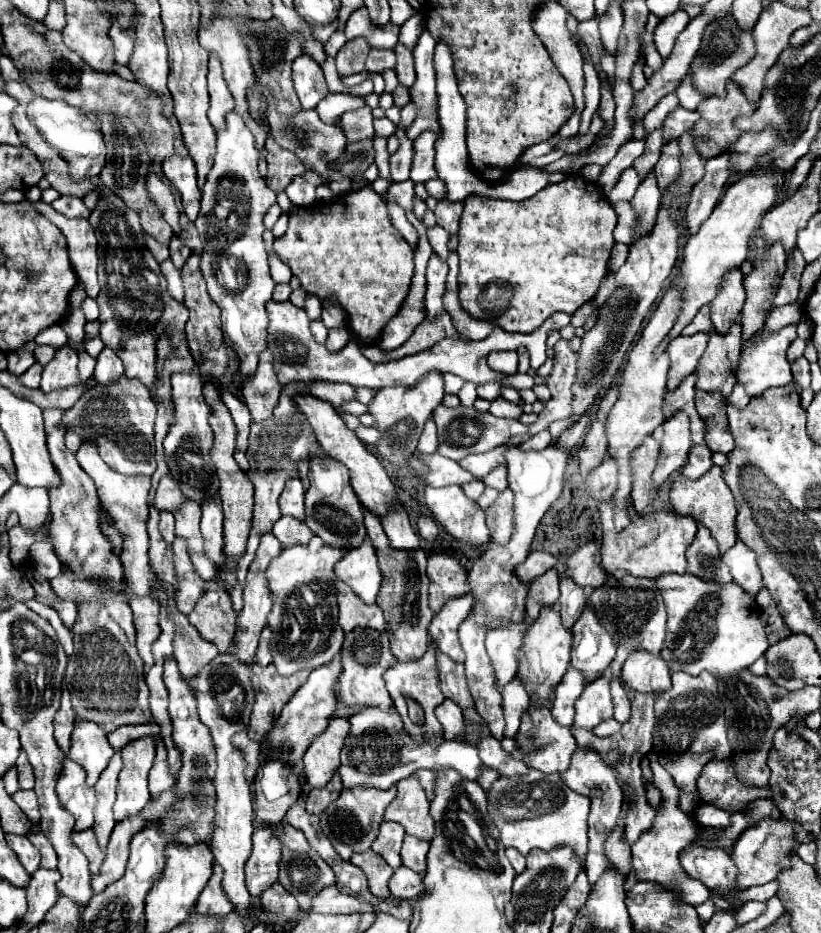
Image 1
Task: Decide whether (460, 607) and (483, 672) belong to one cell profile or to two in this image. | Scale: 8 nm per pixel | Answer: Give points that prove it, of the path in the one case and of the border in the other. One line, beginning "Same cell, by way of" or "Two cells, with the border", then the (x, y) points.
Two cells, with the border (463, 663), (465, 661), (465, 653), (463, 652), (463, 649), (460, 645), (458, 629), (459, 626), (471, 615)

